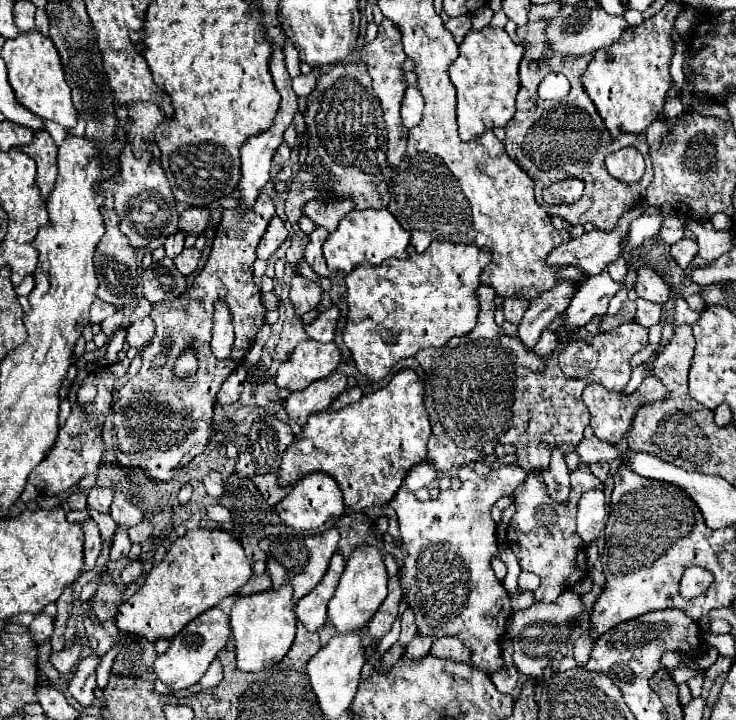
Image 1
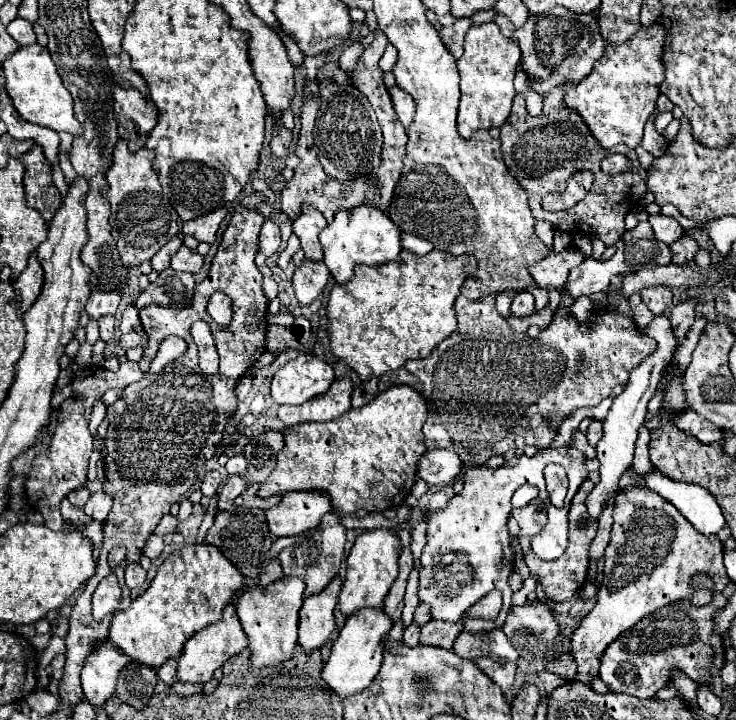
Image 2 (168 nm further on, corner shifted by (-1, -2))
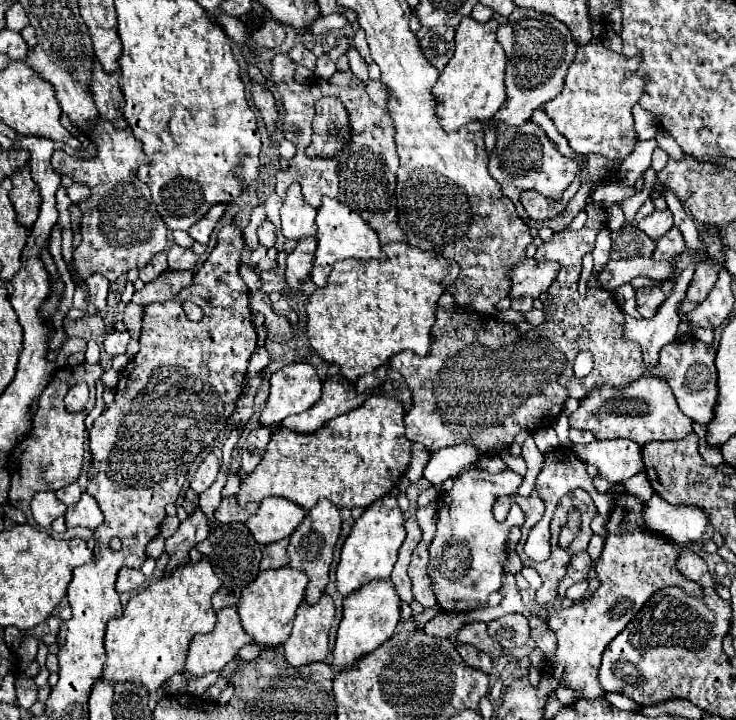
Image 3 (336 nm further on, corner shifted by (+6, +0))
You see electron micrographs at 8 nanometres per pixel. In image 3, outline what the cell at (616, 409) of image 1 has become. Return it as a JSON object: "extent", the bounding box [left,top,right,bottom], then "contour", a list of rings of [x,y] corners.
{"extent":[569,428,595,444],"contour":[[[571,428],[569,438],[573,444],[589,444],[595,440],[595,436],[589,430],[575,430],[575,428]]]}

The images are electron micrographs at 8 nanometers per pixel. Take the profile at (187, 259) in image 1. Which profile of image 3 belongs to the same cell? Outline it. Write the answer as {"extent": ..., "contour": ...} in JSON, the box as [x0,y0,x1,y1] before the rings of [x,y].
{"extent":[167,244,197,270],"contour":[[[177,244],[169,248],[167,260],[169,260],[169,270],[193,270],[197,264],[197,256],[193,254],[193,250],[181,248]]]}

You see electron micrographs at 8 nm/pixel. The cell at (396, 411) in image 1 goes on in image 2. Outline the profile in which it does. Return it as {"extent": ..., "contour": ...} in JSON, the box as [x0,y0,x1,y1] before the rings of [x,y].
{"extent":[258,386,428,514],"contour":[[[392,386],[370,404],[352,408],[332,422],[290,426],[284,430],[284,448],[278,452],[276,468],[260,486],[258,496],[316,490],[328,494],[332,508],[344,514],[360,508],[368,512],[398,508],[410,496],[418,460],[426,452],[422,434],[426,416],[428,408],[422,394],[410,386]]]}

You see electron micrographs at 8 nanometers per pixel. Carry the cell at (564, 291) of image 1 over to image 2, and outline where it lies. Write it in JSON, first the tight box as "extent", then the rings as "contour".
{"extent":[566,242,636,298],"contour":[[[618,242],[616,254],[610,260],[586,258],[584,264],[572,268],[568,282],[566,282],[566,292],[572,298],[590,296],[590,294],[606,290],[612,276],[626,278],[626,276],[632,276],[632,272],[636,272],[636,268],[624,262],[624,244]]]}

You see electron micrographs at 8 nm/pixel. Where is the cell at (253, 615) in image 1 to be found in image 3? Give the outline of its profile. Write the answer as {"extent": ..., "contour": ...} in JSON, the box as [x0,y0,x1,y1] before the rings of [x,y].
{"extent":[237,566,309,648],"contour":[[[283,566],[277,570],[259,572],[259,576],[249,586],[243,588],[241,600],[237,604],[237,612],[241,618],[241,626],[255,640],[257,646],[263,646],[263,648],[279,646],[289,638],[293,620],[295,620],[295,610],[299,608],[299,604],[305,598],[307,582],[309,580],[303,572]]]}

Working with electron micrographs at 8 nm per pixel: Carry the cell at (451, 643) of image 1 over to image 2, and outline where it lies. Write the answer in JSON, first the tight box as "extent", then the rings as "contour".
{"extent":[452,628,518,662],"contour":[[[500,628],[492,630],[492,632],[462,632],[452,650],[462,656],[462,658],[468,658],[468,660],[474,660],[474,658],[480,658],[480,656],[488,656],[488,658],[494,658],[494,660],[500,660],[500,662],[506,662],[506,660],[518,660],[518,652],[514,650],[514,646],[508,642],[508,638],[504,636],[504,632]]]}

